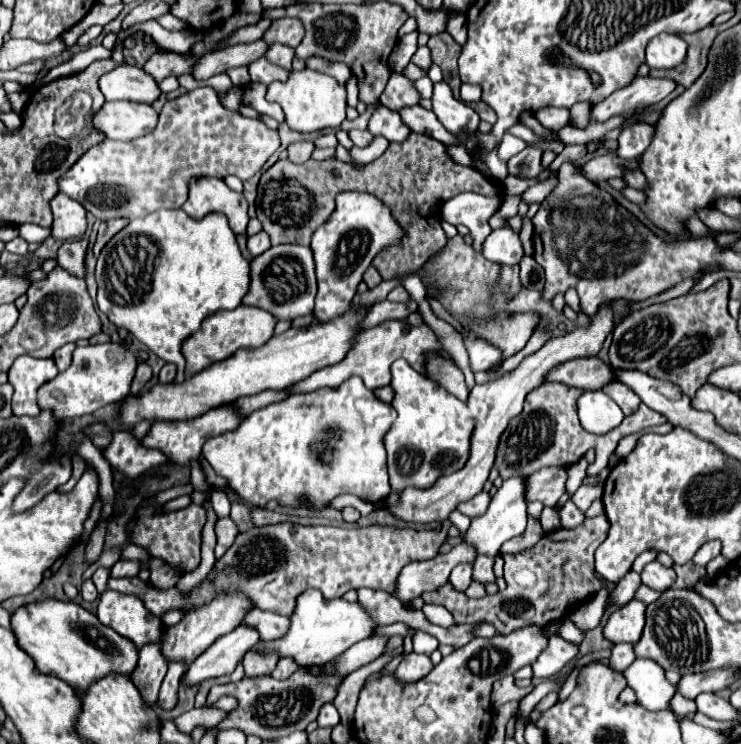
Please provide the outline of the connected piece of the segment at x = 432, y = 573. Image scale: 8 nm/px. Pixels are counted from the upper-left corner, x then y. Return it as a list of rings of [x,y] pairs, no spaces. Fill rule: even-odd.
[[[460,544],[454,546],[448,554],[438,554],[438,558],[434,560],[410,562],[400,572],[394,596],[398,600],[414,600],[424,592],[438,590],[440,586],[444,586],[444,582],[448,582],[448,576],[454,566],[464,562],[474,562],[476,554],[478,552],[474,546]]]

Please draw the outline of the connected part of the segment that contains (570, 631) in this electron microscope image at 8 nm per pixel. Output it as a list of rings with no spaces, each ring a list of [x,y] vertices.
[[[564,620],[564,622],[562,622],[562,626],[560,626],[560,630],[558,630],[558,636],[560,636],[560,638],[564,638],[566,642],[580,644],[580,642],[582,642],[582,638],[584,638],[584,632],[582,632],[582,630],[578,630],[570,620]]]

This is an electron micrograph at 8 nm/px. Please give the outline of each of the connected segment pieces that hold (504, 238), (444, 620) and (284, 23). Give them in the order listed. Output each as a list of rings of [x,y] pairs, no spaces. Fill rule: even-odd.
[[[506,226],[492,230],[492,234],[482,244],[482,256],[496,264],[514,266],[524,258],[524,248],[518,234]]]
[[[426,604],[424,608],[422,608],[422,612],[430,618],[430,622],[432,624],[440,624],[440,626],[444,626],[444,628],[450,628],[450,626],[456,626],[456,622],[454,622],[454,618],[452,618],[452,614],[444,608],[444,606],[436,606],[436,604]]]
[[[298,18],[274,20],[272,26],[264,34],[264,42],[268,42],[268,44],[280,42],[280,44],[286,44],[290,48],[296,48],[302,38],[304,38],[304,26]]]

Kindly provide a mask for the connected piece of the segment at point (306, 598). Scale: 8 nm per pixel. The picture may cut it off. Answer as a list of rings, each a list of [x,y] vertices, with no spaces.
[[[306,590],[304,594],[300,594],[296,610],[290,618],[292,624],[284,638],[274,642],[260,640],[254,650],[278,650],[280,656],[292,656],[300,666],[324,664],[328,662],[328,658],[336,658],[336,654],[342,654],[352,644],[370,638],[378,626],[360,602],[346,602],[344,598],[326,600],[320,590]]]

